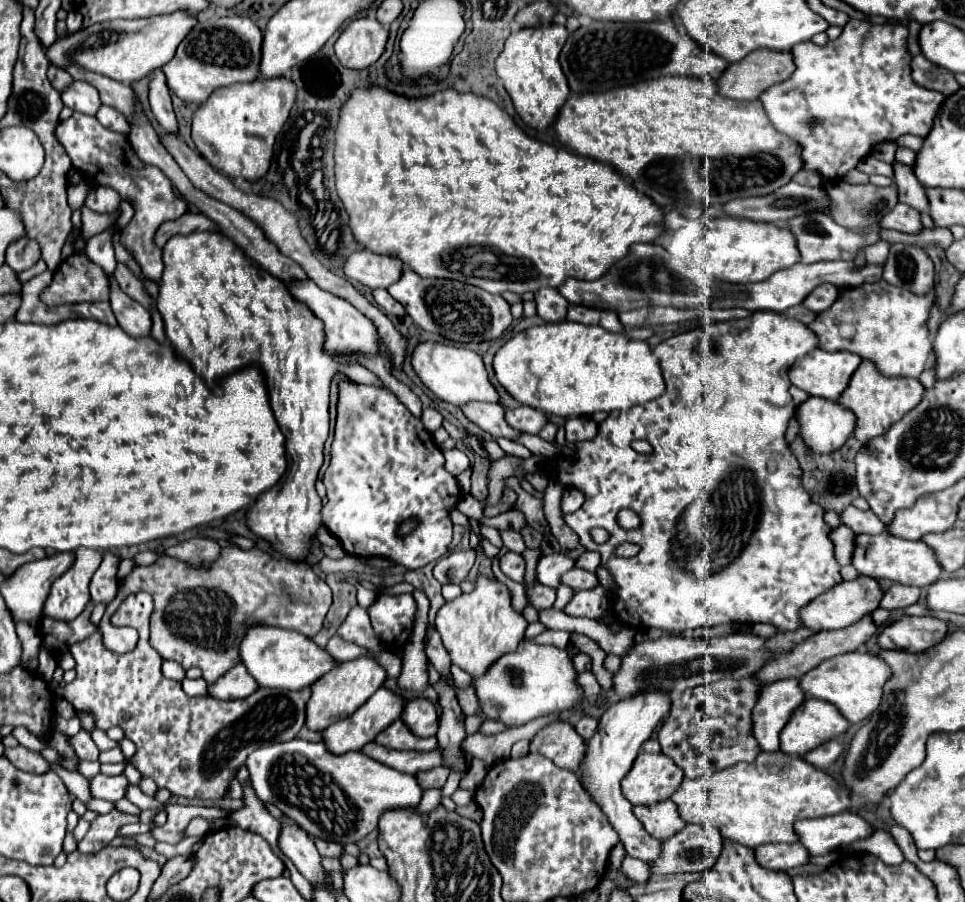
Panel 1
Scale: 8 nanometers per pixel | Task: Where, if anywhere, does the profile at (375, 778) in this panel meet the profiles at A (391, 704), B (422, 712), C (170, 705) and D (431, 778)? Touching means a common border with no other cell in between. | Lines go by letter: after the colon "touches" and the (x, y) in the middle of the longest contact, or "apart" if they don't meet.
A: touches (338, 753)
B: apart
C: touches (268, 745)
D: touches (418, 782)

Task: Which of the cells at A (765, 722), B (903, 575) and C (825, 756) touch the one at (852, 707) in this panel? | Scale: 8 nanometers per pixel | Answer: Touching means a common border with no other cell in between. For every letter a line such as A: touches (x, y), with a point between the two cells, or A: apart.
A: touches (803, 688)
B: apart
C: apart

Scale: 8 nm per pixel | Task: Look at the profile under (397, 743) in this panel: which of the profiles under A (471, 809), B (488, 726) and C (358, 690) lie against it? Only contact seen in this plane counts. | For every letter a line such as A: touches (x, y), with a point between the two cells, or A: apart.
A: apart
B: apart
C: apart

